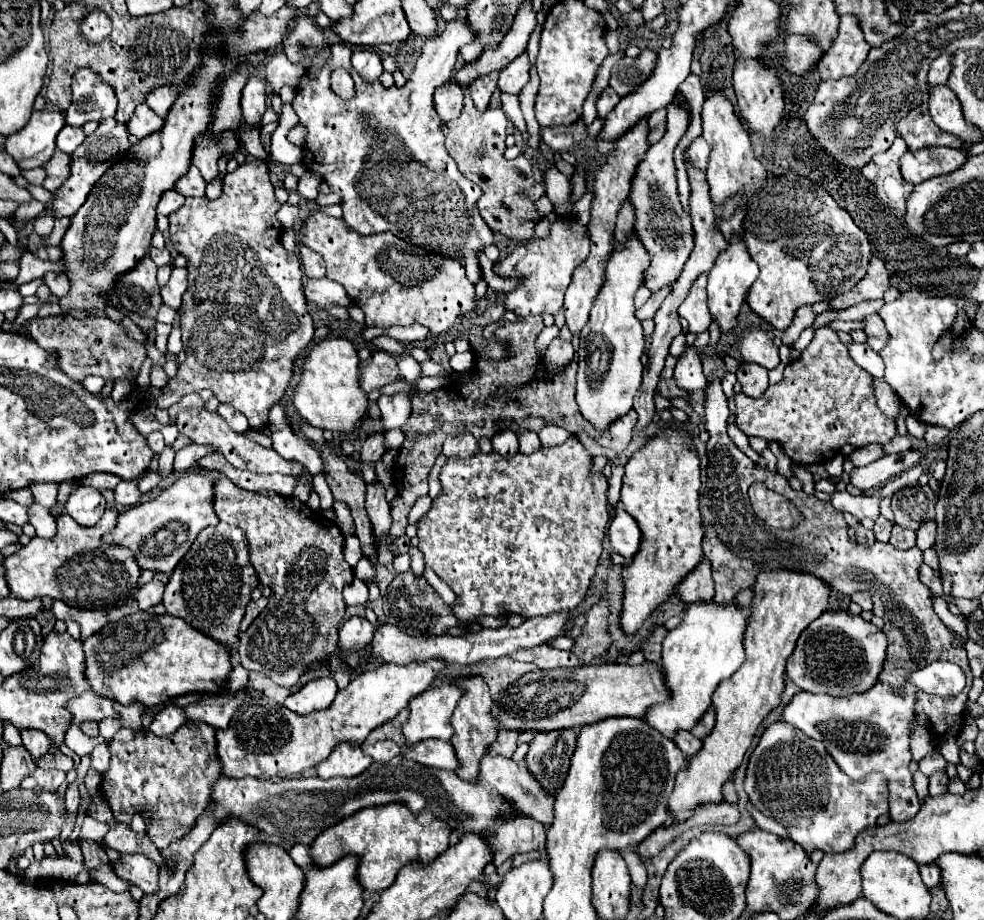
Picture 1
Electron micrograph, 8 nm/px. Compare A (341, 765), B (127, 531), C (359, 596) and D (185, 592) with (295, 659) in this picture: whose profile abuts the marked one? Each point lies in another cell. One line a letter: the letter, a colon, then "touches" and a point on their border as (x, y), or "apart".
A: apart
B: touches (212, 499)
C: touches (343, 589)
D: touches (247, 546)

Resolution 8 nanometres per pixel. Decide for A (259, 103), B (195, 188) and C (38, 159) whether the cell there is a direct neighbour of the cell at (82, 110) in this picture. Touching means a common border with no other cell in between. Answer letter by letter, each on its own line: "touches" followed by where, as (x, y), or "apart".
A: apart
B: apart
C: touches (64, 117)

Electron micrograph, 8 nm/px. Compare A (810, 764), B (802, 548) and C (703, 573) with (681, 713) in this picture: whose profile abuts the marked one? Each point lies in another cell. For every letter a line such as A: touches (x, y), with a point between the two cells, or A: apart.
A: apart
B: touches (722, 602)
C: touches (700, 601)

